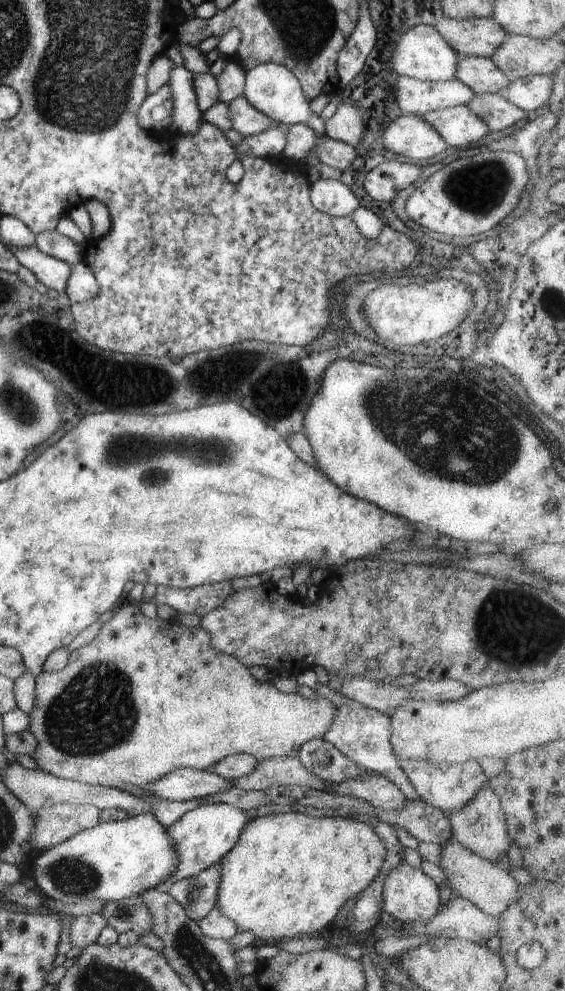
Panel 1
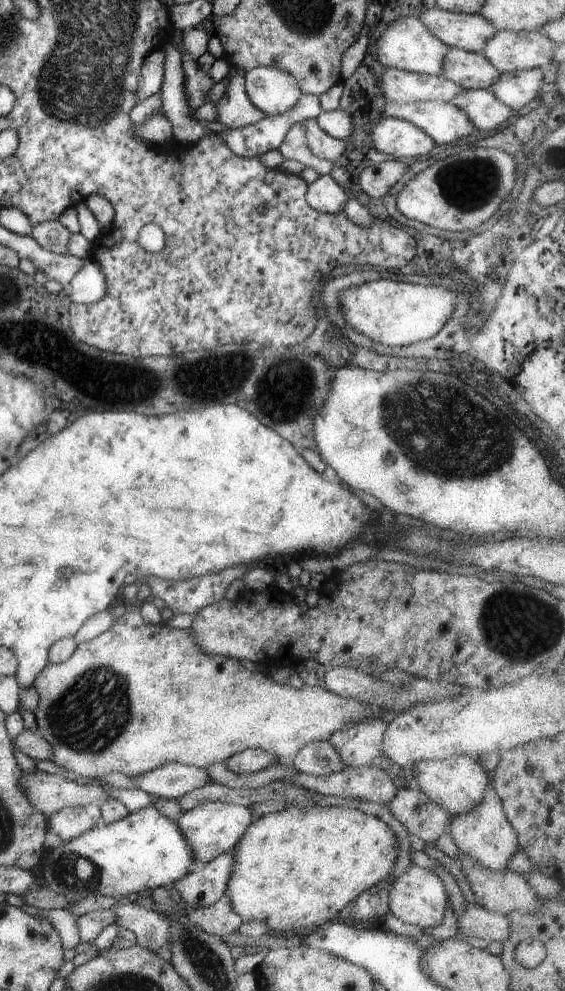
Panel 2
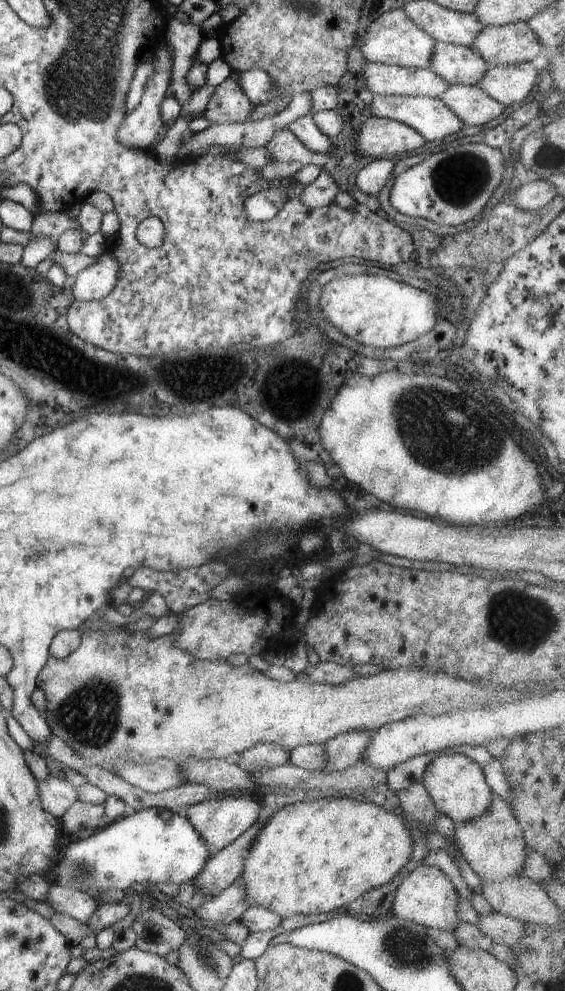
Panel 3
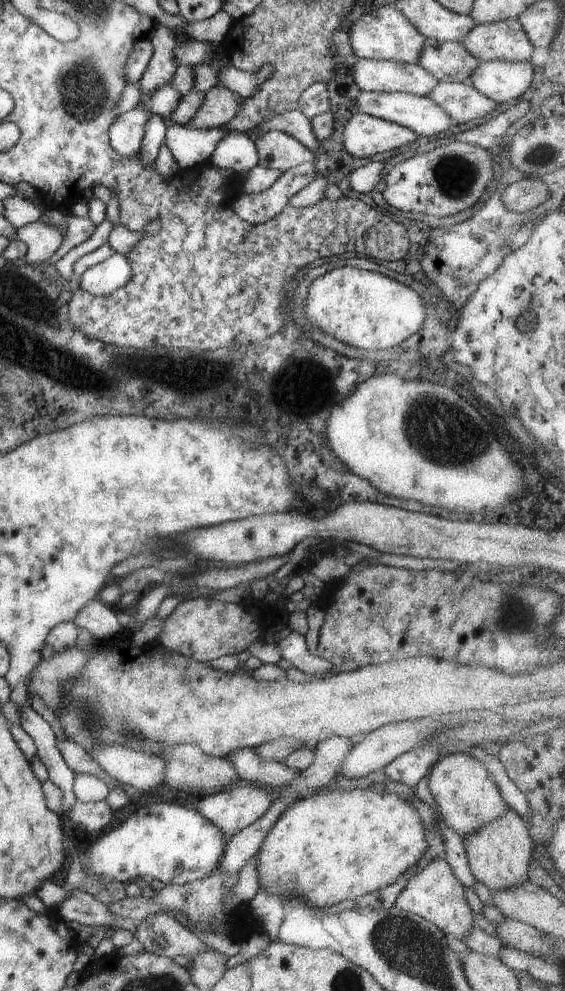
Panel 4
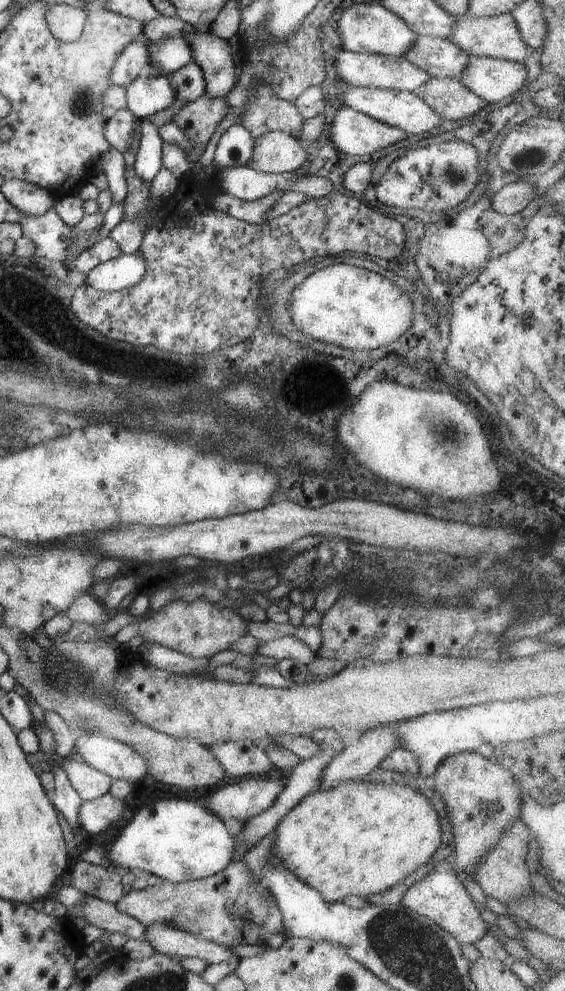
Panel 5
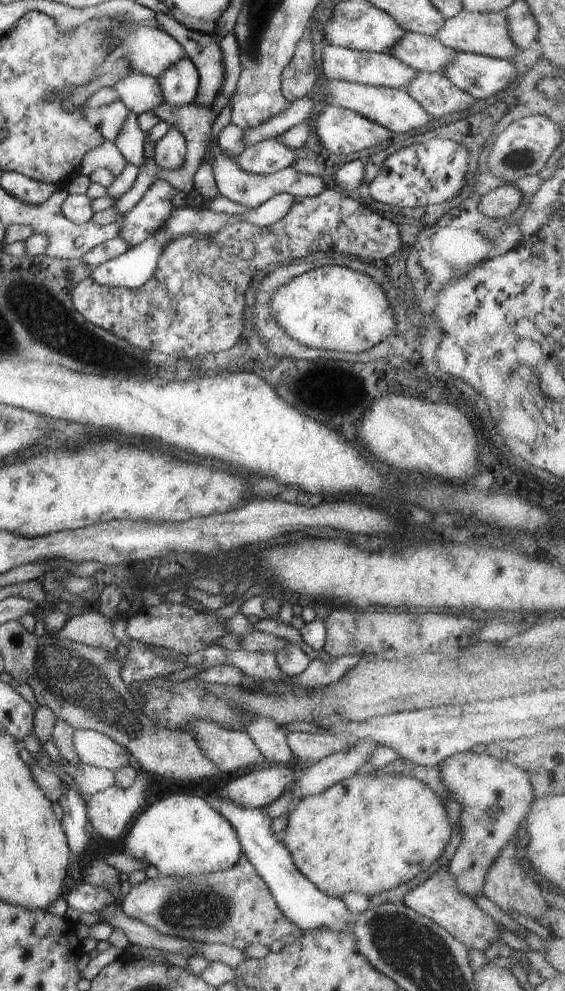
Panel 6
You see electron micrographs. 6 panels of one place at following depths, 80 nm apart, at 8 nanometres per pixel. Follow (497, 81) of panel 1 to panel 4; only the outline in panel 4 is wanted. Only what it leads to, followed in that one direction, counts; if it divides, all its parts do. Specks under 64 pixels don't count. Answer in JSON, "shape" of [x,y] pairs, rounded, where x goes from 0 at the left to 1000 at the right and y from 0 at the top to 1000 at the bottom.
{"shape":[[[759,37],[736,62],[775,82],[827,83],[828,77],[844,69],[850,60],[837,57],[812,42],[779,41]]]}

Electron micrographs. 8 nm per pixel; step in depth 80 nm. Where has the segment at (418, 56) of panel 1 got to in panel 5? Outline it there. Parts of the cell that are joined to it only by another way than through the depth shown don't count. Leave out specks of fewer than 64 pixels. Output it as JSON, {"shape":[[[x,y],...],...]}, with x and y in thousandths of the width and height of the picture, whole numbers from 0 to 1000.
{"shape":[[[637,2],[612,8],[596,21],[595,30],[602,36],[604,48],[611,51],[671,54],[683,58],[715,55],[738,36],[719,22],[703,16],[703,13],[660,2],[653,4]]]}

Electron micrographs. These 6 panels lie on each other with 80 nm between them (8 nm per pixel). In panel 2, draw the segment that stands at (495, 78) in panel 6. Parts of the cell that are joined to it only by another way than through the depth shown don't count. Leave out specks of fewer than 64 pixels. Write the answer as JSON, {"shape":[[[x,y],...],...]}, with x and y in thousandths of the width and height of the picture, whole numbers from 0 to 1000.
{"shape":[[[958,69],[929,70],[913,74],[885,74],[864,90],[871,96],[904,111],[917,111],[956,95],[961,73]]]}

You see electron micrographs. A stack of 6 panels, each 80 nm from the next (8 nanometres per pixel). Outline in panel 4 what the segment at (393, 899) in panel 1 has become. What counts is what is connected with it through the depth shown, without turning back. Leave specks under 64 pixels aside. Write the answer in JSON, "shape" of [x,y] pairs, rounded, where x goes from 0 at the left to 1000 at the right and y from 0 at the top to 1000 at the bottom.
{"shape":[[[766,867],[726,884],[710,900],[704,900],[697,914],[720,923],[738,923],[759,929],[788,943],[800,942],[809,948],[825,945],[834,934],[841,934],[835,919],[819,904],[818,893],[805,887],[795,871],[786,867]]]}

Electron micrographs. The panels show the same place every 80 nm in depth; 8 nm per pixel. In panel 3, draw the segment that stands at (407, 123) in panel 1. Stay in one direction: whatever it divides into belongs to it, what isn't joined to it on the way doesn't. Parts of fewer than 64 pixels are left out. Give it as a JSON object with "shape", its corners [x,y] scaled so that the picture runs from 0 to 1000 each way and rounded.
{"shape":[[[674,118],[650,119],[632,137],[628,147],[641,156],[688,157],[703,153],[727,153],[754,141],[731,129],[701,121]]]}

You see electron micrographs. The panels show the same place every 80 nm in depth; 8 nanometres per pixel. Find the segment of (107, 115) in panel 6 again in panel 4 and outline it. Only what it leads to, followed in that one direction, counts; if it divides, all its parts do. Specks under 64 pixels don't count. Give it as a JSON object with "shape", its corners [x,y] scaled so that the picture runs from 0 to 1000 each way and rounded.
{"shape":[[[235,109],[205,114],[204,123],[196,123],[189,133],[191,145],[214,157],[228,159],[242,154],[242,144],[253,139],[253,125],[267,113],[257,109]]]}

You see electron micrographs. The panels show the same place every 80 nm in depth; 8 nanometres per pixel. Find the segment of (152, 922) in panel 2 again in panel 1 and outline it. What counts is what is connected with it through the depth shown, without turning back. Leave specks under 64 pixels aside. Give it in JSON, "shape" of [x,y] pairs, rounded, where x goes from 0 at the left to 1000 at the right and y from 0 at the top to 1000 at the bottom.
{"shape":[[[248,903],[225,904],[209,909],[189,909],[177,921],[188,933],[209,941],[235,939],[246,945],[253,940],[269,940],[267,923],[257,911],[248,908]]]}

